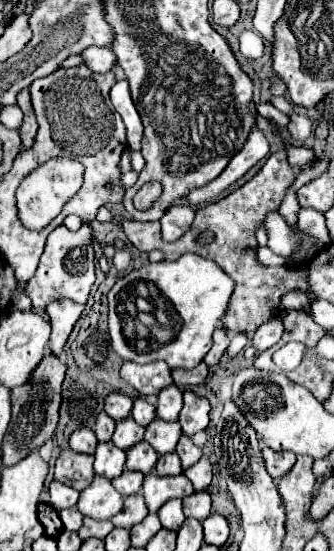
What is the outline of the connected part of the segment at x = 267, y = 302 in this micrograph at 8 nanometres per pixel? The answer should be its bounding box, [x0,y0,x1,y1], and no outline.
[123,150,317,334]

